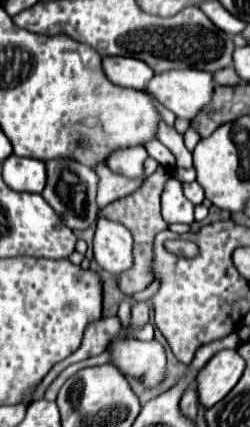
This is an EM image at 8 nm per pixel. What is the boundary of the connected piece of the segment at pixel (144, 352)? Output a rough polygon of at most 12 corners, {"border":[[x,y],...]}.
{"border":[[118,338],[110,364],[146,390],[166,378],[166,352],[156,340]]}

